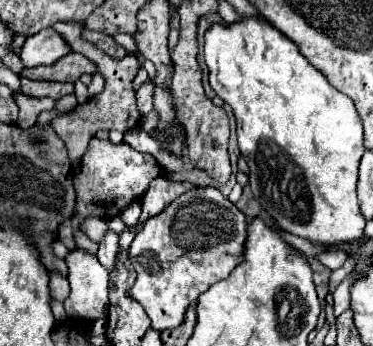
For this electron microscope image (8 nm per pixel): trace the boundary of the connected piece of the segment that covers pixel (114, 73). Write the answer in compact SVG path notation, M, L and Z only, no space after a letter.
M58 23L58 25L54 25L54 29L66 39L66 43L72 47L72 51L88 57L98 67L98 73L102 73L102 77L106 79L106 87L100 95L90 98L86 103L79 104L70 113L52 119L52 127L56 129L56 133L64 139L64 143L68 147L68 157L72 161L72 167L78 167L80 161L82 161L82 155L86 153L88 143L90 143L90 139L94 137L96 131L118 129L120 133L126 133L126 131L138 127L140 115L138 115L138 109L136 109L132 79L134 79L136 71L140 69L140 61L134 55L126 55L124 59L118 59L118 61L114 57L106 55L94 43L90 43L82 37L82 29L84 29L82 23Z

